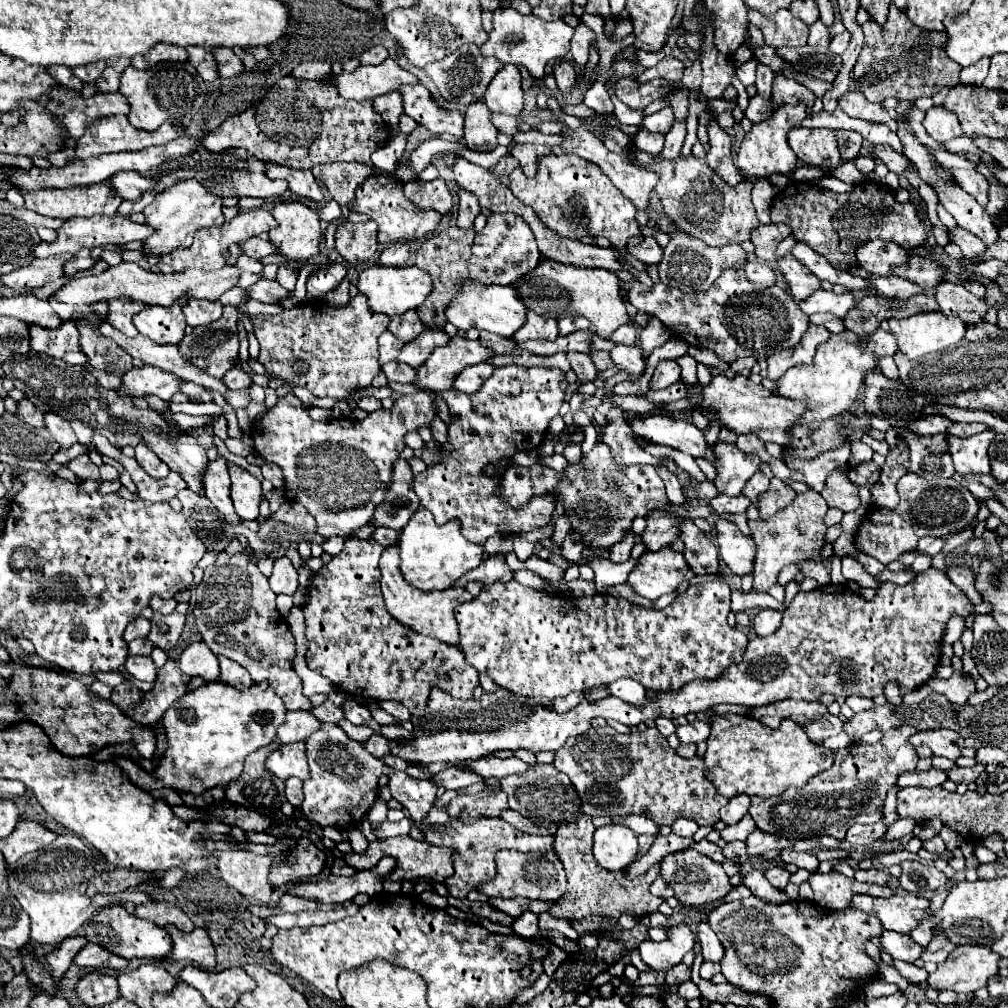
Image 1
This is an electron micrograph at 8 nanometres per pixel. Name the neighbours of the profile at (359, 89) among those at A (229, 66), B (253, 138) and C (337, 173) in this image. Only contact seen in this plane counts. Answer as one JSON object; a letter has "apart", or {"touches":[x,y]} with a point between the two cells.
{"A":"apart","B":{"touches":[343,96]},"C":"apart"}

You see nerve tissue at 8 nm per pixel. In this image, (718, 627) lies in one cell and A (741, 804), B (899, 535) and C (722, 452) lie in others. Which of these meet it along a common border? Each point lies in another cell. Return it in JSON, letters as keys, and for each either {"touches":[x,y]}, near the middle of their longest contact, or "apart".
{"A":"apart","B":"apart","C":"apart"}

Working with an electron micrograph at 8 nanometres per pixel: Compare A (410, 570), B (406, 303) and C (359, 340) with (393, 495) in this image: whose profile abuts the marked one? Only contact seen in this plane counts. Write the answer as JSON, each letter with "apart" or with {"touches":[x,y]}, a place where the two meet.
{"A":{"touches":[408,520]},"B":"apart","C":"apart"}

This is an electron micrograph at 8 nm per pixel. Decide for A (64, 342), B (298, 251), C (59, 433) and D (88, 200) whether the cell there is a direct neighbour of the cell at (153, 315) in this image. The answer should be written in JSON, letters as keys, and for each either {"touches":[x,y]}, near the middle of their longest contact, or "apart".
{"A":"apart","B":"apart","C":"apart","D":"apart"}

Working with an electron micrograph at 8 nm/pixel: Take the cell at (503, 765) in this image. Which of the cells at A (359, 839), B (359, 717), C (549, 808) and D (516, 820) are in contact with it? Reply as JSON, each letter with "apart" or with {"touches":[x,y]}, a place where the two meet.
{"A":"apart","B":"apart","C":{"touches":[517,773]},"D":"apart"}

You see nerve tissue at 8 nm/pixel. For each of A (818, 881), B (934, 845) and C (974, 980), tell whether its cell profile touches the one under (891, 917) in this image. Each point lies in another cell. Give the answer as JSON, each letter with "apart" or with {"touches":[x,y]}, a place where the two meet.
{"A":{"touches":[870,895]},"B":"apart","C":"apart"}

